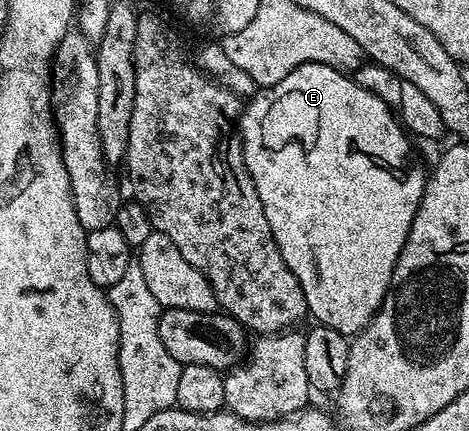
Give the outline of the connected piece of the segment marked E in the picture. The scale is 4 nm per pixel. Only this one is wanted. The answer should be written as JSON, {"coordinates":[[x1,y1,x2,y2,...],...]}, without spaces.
{"coordinates":[[310,63,290,71,286,79,278,83,261,88,251,98,252,101,243,106,238,118,240,140,244,143,244,162,254,179,254,187,258,187,258,199,262,199,262,207,266,211,266,219,270,223,270,231,274,235,274,243,278,251,282,251,282,259,286,259,286,267,294,271,294,279,302,287,302,295,306,295,308,312,313,322,334,327,334,331,345,335,355,335,362,332,372,322,373,315,380,309,382,299,392,282,394,267,398,263,398,255,408,238,410,227,414,223,414,215,420,206,424,194,426,169,416,162,412,154,413,142,397,114,379,97,371,93,364,85,359,85,347,73,329,65]]}

